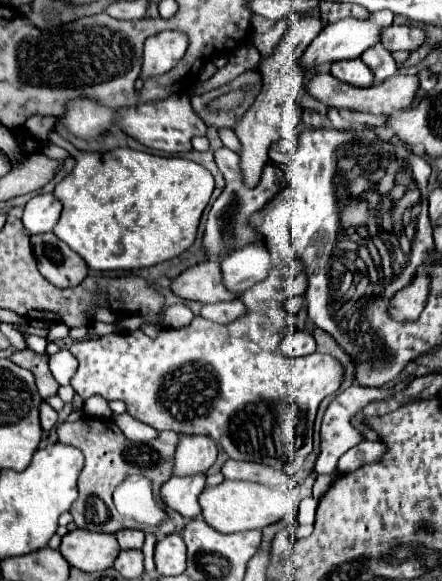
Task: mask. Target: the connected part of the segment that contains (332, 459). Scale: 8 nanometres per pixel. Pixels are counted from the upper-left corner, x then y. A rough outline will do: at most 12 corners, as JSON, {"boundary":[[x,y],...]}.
{"boundary":[[352,384],[326,408],[316,472],[328,474],[340,456],[364,442],[352,418],[370,402],[408,388]]}

